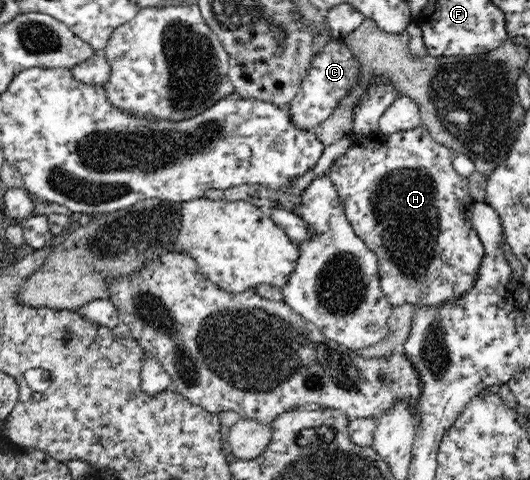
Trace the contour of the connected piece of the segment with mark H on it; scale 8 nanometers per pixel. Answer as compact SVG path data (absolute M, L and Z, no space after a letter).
M423 125L413 129L385 136L379 132L373 132L359 139L353 138L354 146L347 148L347 152L341 154L341 158L335 160L335 164L331 164L331 172L329 172L328 177L332 180L333 186L341 197L347 220L350 222L356 235L360 236L366 247L377 256L379 284L389 304L393 307L401 304L410 304L416 308L423 308L423 306L431 308L431 306L441 306L441 304L453 302L453 300L461 298L463 294L467 294L467 290L471 288L471 284L475 282L478 276L477 268L481 266L481 258L484 256L485 247L483 247L483 243L481 243L481 239L479 239L479 235L477 235L472 223L471 209L475 203L470 190L467 189L468 179L465 176L461 176L452 165L454 153L444 145L437 143L431 137L429 130L424 128Z

